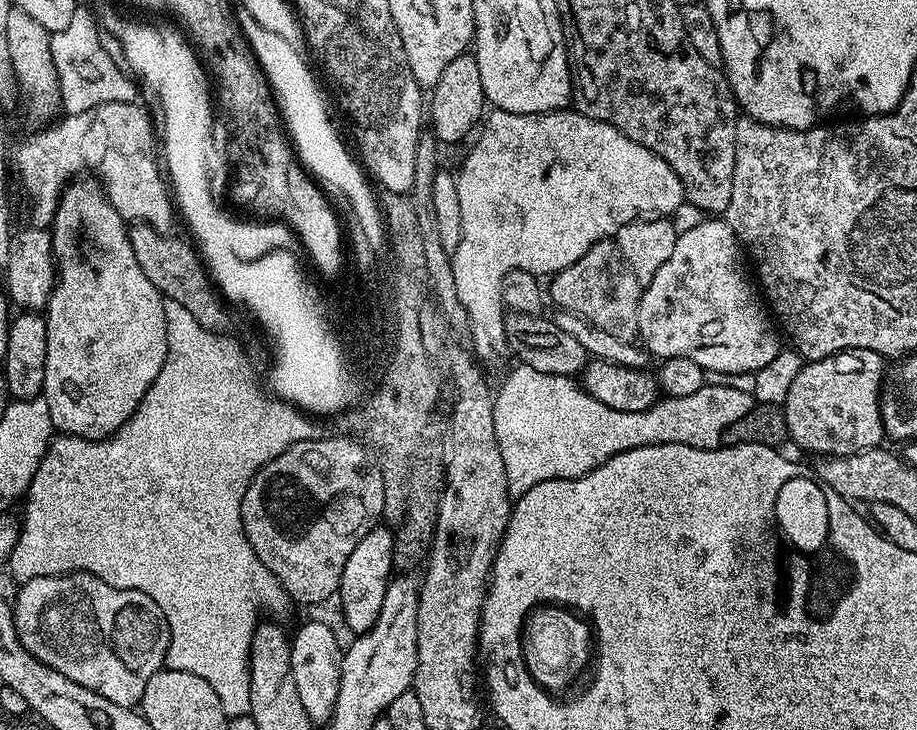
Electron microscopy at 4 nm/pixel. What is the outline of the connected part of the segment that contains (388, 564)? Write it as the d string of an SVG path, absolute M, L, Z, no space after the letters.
M377 526L371 528L354 546L350 558L346 558L346 566L342 570L340 579L340 612L344 615L344 624L352 631L352 634L363 634L369 632L378 618L378 610L382 610L382 598L386 598L386 590L393 579L392 555L398 551L397 539L393 529L388 526Z

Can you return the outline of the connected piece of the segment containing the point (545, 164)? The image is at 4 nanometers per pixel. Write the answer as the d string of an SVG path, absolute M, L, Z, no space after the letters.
M492 110L487 113L479 132L475 137L475 140L477 139L476 145L469 150L468 157L465 158L460 172L455 173L456 185L458 186L458 202L462 209L462 238L450 255L452 257L452 269L454 270L454 286L458 290L458 302L462 302L468 319L467 335L472 336L473 346L471 345L471 347L475 355L481 361L484 361L496 360L500 355L505 355L508 347L508 339L504 333L506 309L500 297L500 287L502 286L502 278L510 270L526 270L537 274L561 272L566 270L566 266L574 266L574 262L578 262L578 258L582 258L582 254L586 254L586 250L590 250L590 246L594 246L600 240L615 237L616 231L622 226L626 226L635 220L671 217L674 209L682 206L686 201L684 187L678 178L678 174L674 174L674 170L670 170L670 166L666 166L666 162L662 162L662 158L658 158L658 154L654 154L650 150L646 150L646 146L626 138L626 134L619 132L614 125L595 120L589 116L583 116L581 112L565 110L563 112L539 112L538 114L514 114L513 112Z

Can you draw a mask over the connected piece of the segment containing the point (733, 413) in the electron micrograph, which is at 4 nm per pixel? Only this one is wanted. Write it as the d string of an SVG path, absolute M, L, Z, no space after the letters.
M517 363L515 367L507 376L500 392L497 391L492 407L495 440L502 455L508 492L514 498L526 494L526 490L530 490L530 486L538 486L538 482L573 480L584 476L614 454L634 450L638 446L685 444L695 448L721 447L723 431L737 422L738 418L749 414L754 405L751 392L736 390L731 386L704 383L702 390L698 390L695 394L686 394L686 398L664 396L646 410L637 412L614 410L610 406L602 406L602 402L598 402L598 398L584 391L575 379L542 374L521 363Z

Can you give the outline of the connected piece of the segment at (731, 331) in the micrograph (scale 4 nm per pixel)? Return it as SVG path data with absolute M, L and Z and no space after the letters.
M706 218L694 230L679 233L674 254L662 262L658 274L640 293L639 343L649 353L660 352L660 360L691 358L710 371L742 374L762 370L781 352L781 337L740 256L741 245L723 218Z

